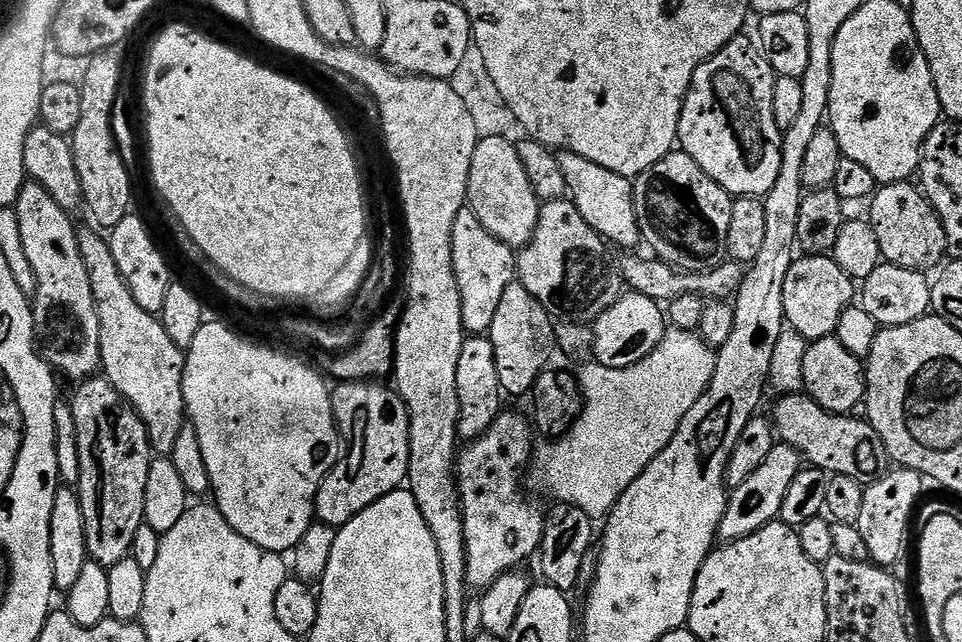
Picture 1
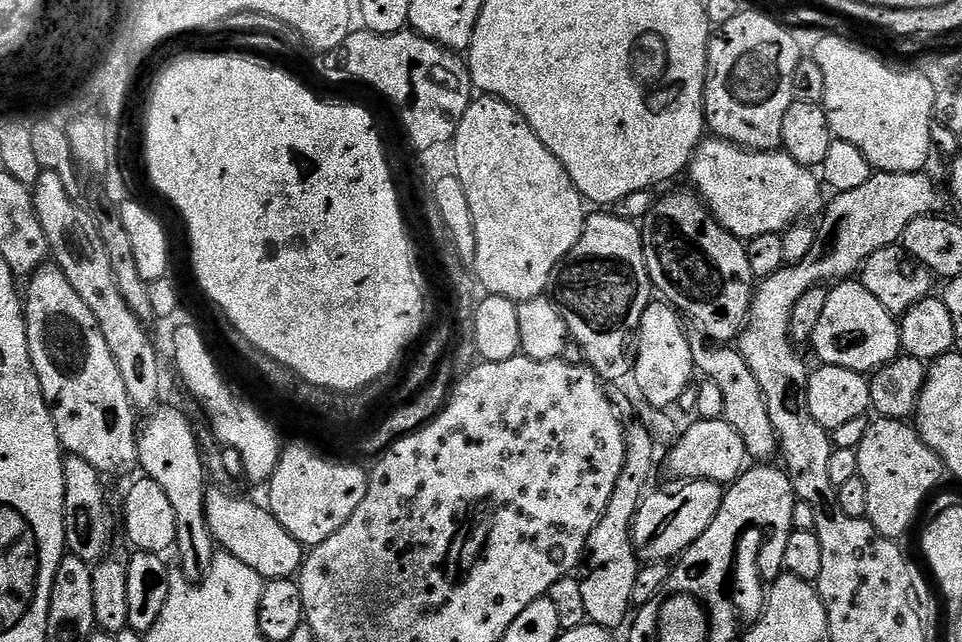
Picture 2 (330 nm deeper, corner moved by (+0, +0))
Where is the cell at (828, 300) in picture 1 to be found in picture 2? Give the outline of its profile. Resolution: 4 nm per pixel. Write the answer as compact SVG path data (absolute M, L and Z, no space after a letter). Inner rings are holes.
M840 282L828 293L810 348L816 351L820 364L833 364L846 370L871 374L901 355L900 326L897 317L888 312L886 306L882 306L882 302L878 302L878 298L874 298L863 284Z

